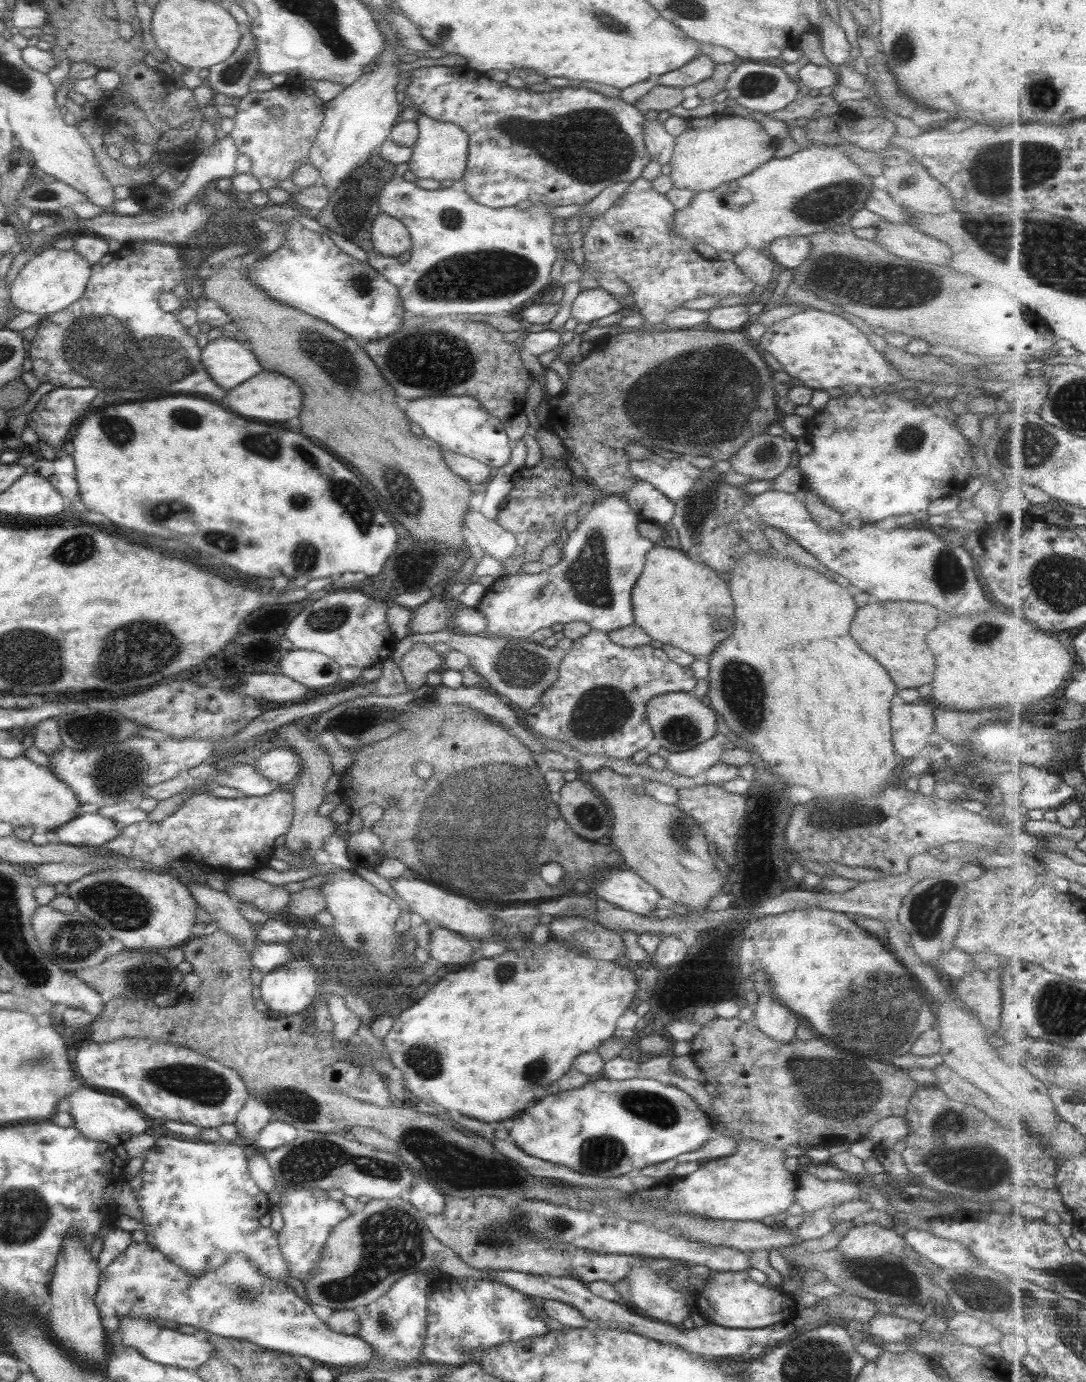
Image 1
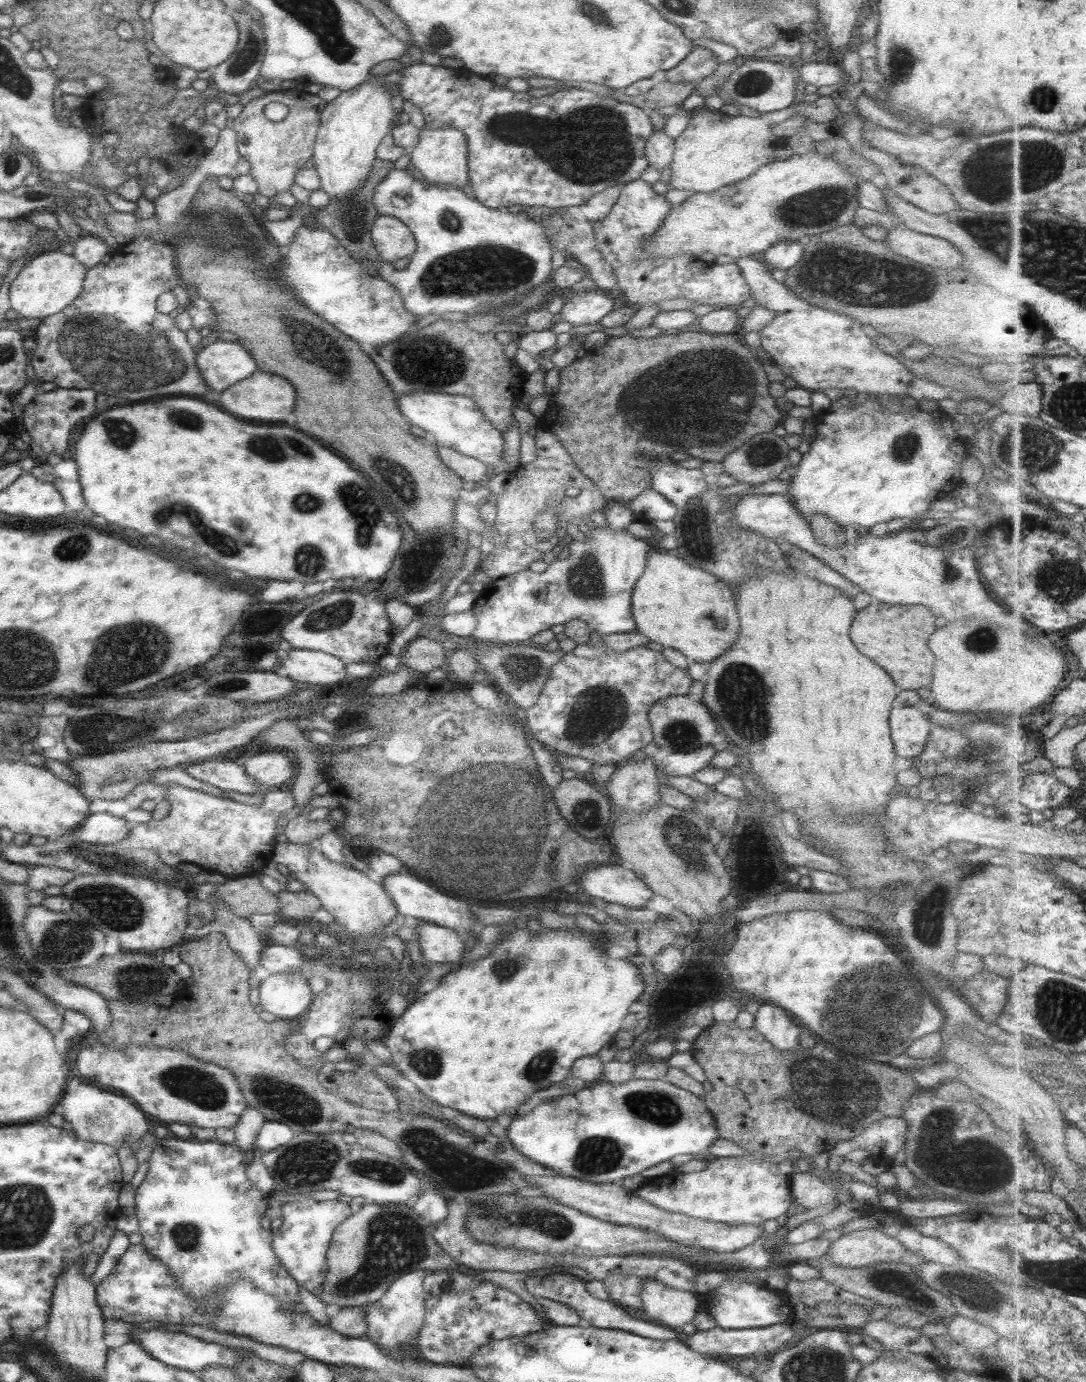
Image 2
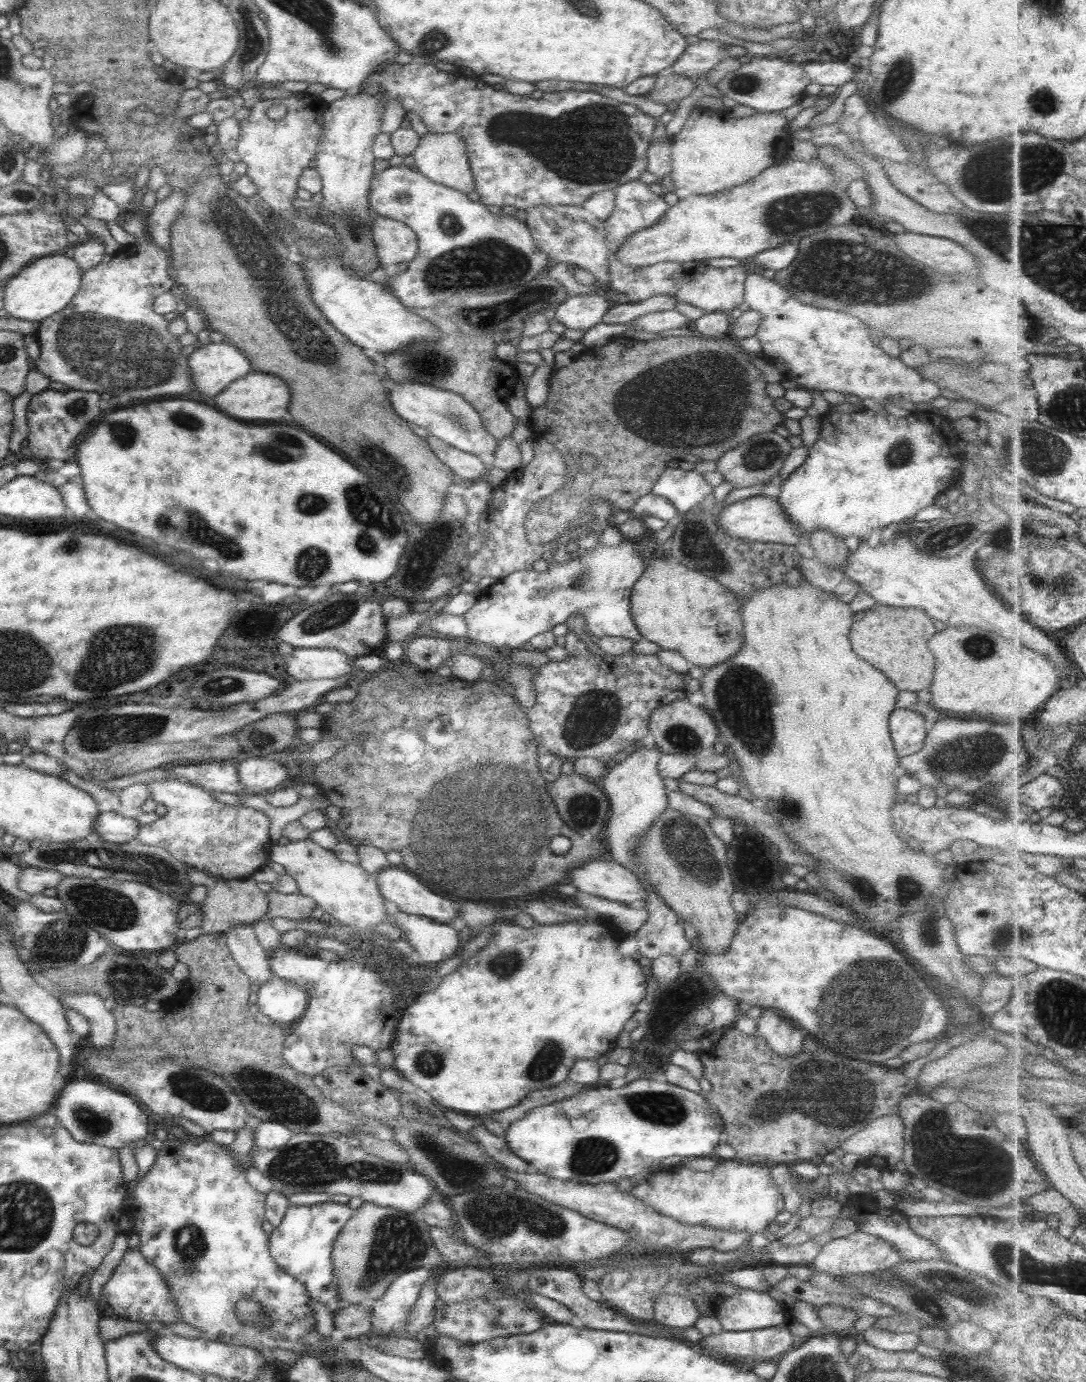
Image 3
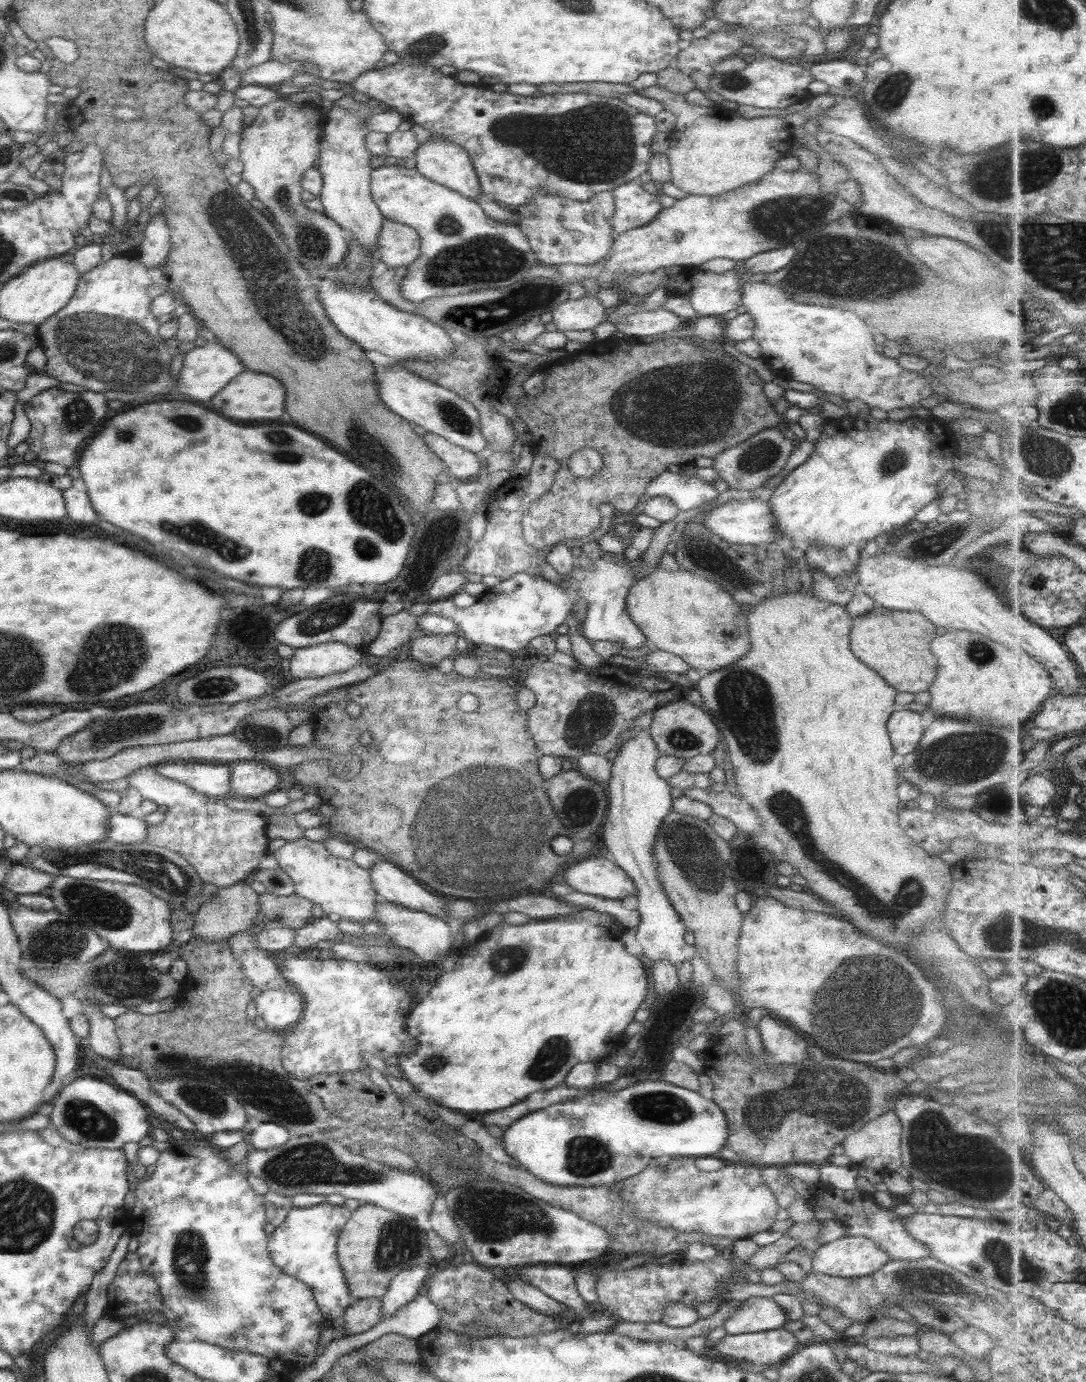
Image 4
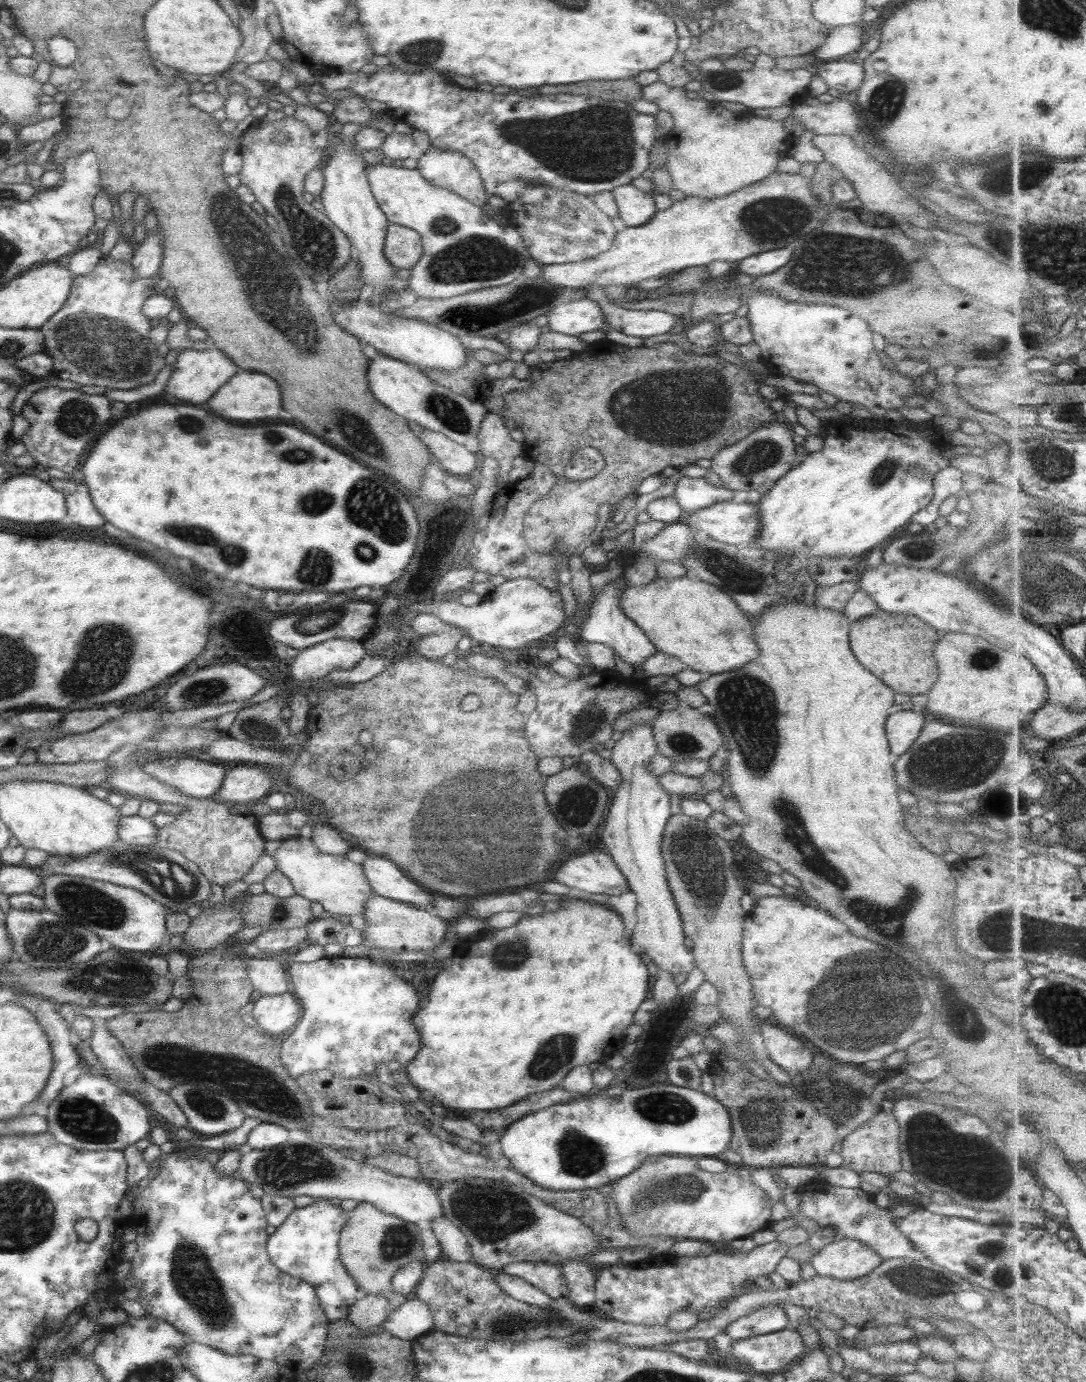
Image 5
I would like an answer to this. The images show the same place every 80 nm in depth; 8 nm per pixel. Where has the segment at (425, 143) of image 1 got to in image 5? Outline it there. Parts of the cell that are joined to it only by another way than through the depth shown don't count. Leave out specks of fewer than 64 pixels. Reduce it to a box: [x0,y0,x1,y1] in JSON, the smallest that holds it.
[416,146,487,209]

